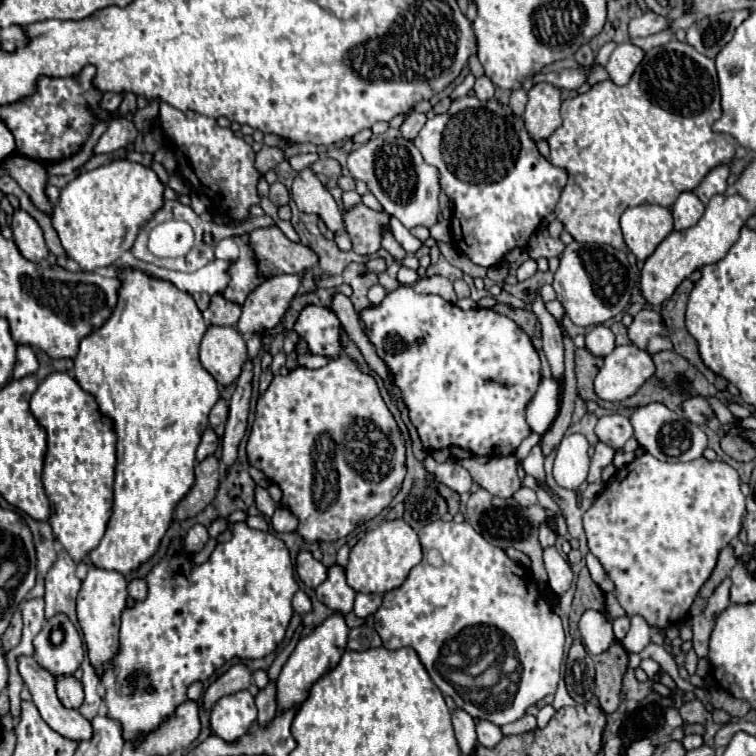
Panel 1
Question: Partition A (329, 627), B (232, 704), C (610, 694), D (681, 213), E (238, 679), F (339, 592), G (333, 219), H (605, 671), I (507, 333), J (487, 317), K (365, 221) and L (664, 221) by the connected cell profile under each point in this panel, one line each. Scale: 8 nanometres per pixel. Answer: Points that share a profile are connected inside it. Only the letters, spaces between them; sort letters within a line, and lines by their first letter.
A
B
C H
D
E
F
G
I J
K
L

